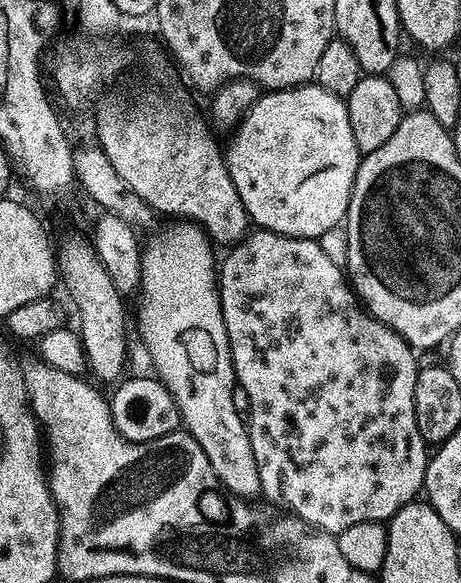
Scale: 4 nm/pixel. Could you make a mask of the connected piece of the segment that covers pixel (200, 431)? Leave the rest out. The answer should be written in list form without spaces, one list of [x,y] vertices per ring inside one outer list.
[[[171,223],[167,230],[161,234],[154,242],[146,242],[143,249],[143,258],[141,259],[141,279],[139,280],[139,292],[137,300],[139,300],[139,337],[143,340],[143,345],[147,348],[147,353],[151,356],[151,365],[154,376],[162,381],[163,386],[170,391],[173,399],[179,408],[181,425],[186,432],[191,434],[193,439],[197,439],[197,443],[201,447],[201,451],[205,451],[205,455],[209,459],[209,467],[213,467],[213,471],[217,475],[217,479],[223,485],[228,493],[232,493],[235,497],[244,499],[258,498],[260,496],[259,488],[261,487],[261,479],[257,475],[257,459],[253,459],[253,447],[251,440],[247,434],[245,418],[237,415],[237,407],[233,407],[233,391],[237,388],[235,379],[235,368],[231,362],[231,348],[229,347],[229,339],[225,331],[225,323],[223,322],[223,312],[221,311],[221,303],[219,302],[219,290],[217,288],[217,257],[215,261],[216,250],[213,248],[211,239],[197,225],[190,223]]]

